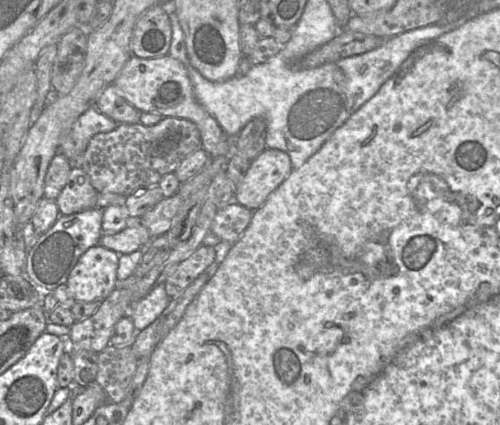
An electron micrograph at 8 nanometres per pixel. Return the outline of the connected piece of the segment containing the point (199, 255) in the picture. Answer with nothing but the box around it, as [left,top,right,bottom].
[164,244,215,298]

